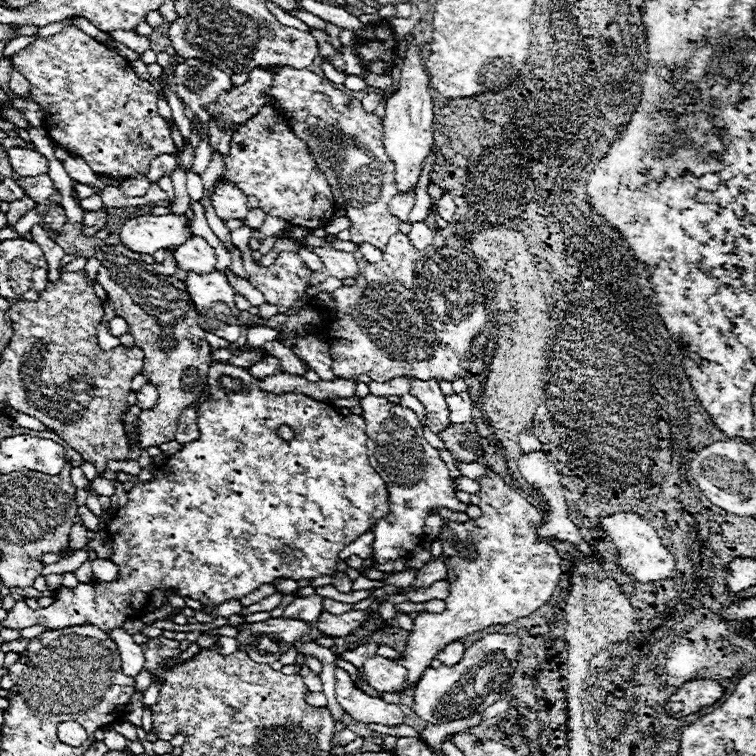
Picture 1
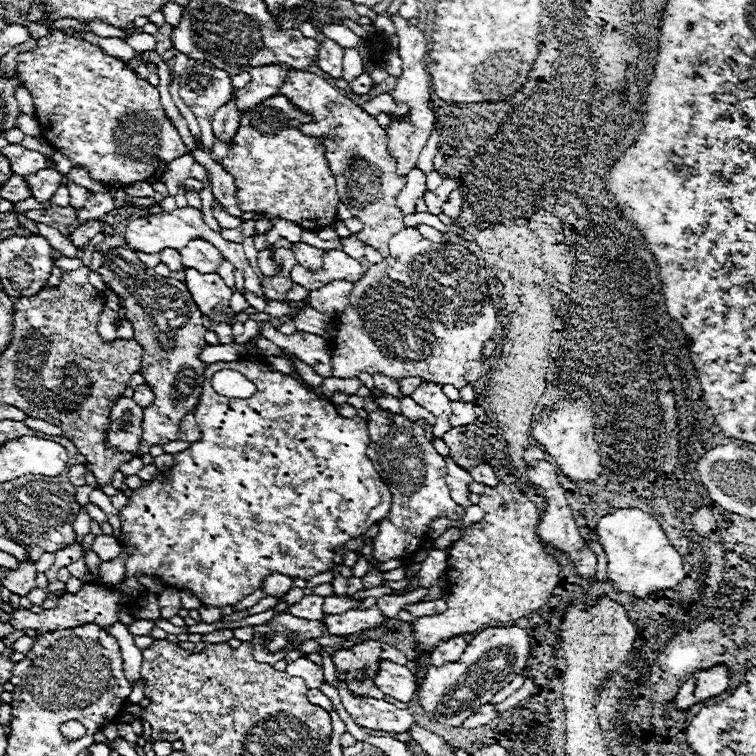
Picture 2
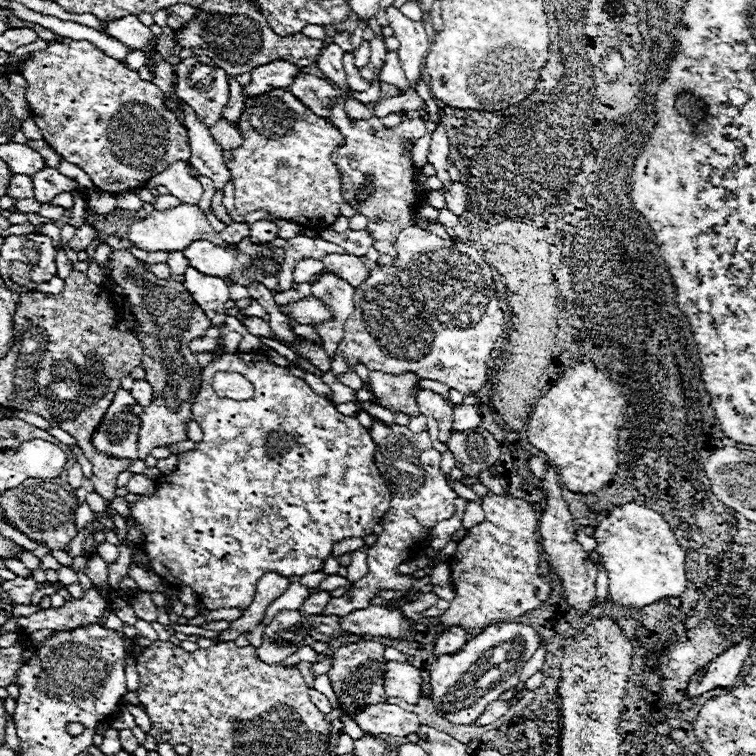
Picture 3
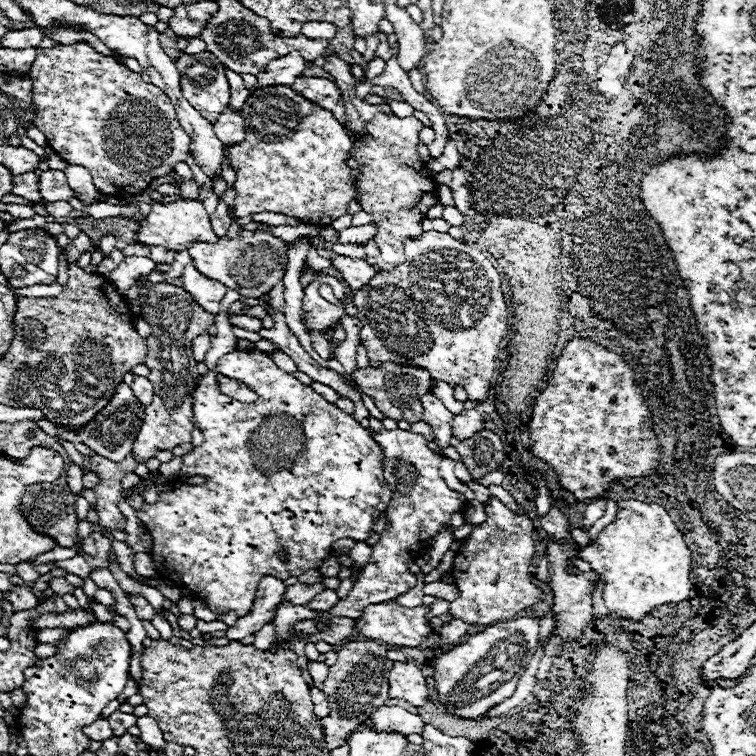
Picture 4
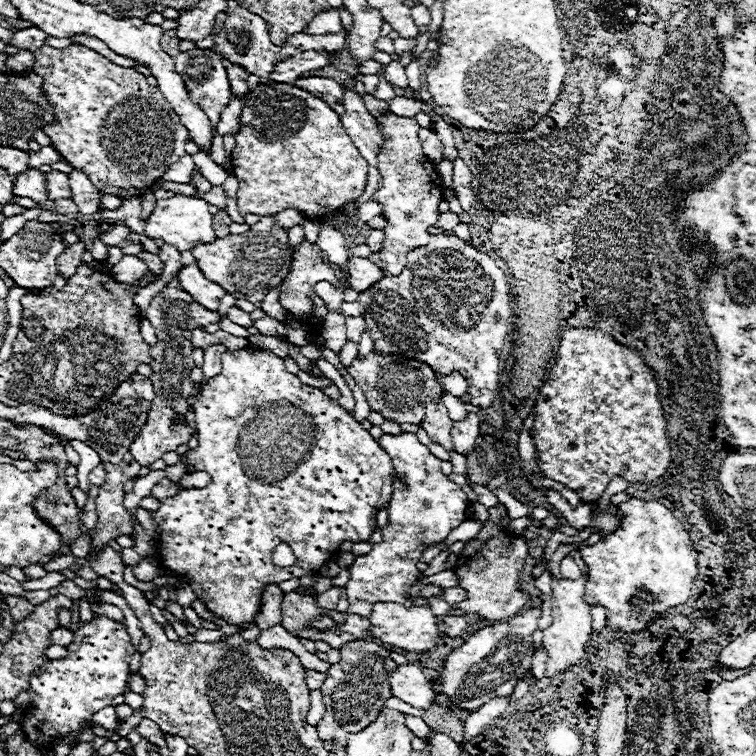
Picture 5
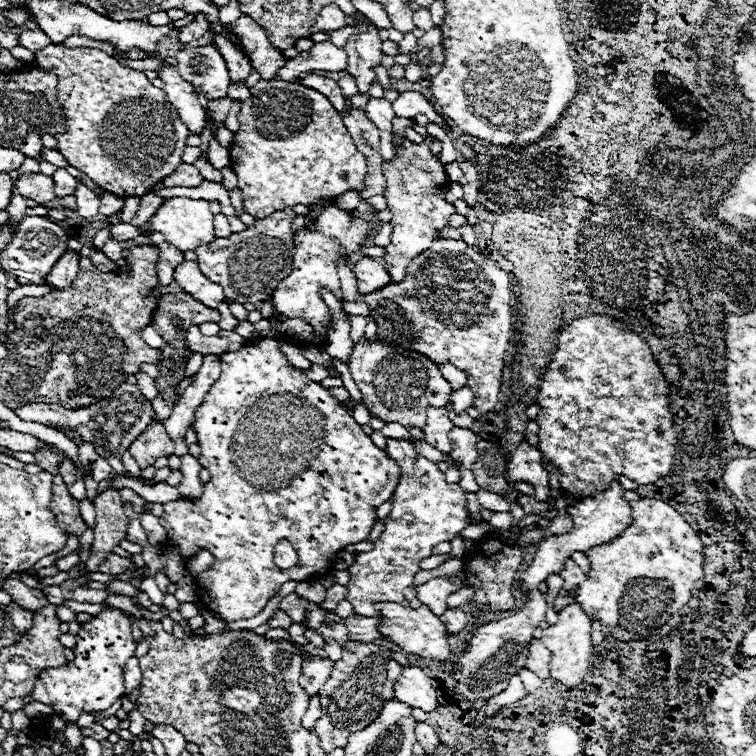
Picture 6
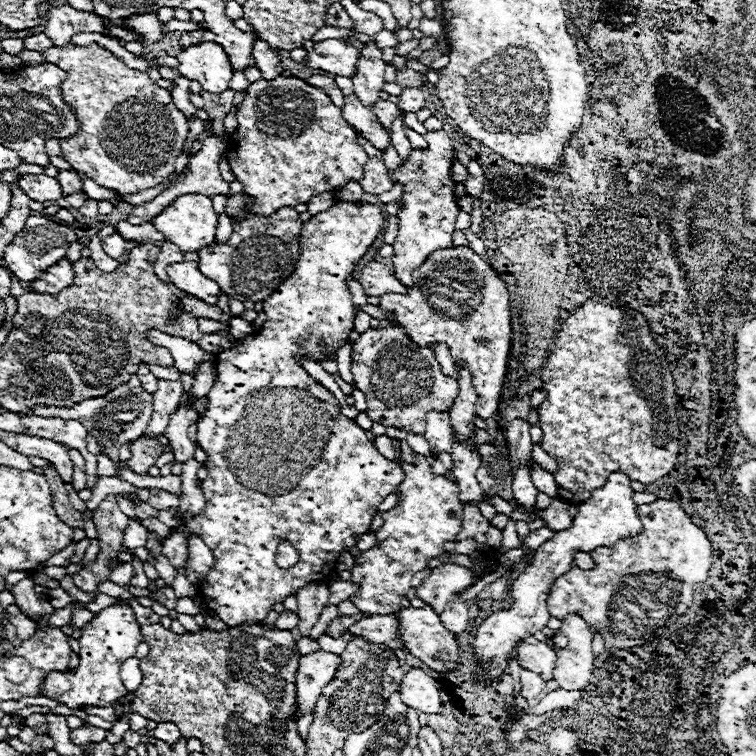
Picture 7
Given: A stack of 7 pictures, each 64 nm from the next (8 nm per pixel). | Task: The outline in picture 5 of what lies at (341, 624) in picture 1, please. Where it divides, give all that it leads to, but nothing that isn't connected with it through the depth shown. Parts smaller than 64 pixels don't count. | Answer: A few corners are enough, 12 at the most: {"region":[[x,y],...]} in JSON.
{"region":[[374,604],[370,636],[406,652],[436,646],[430,606]]}

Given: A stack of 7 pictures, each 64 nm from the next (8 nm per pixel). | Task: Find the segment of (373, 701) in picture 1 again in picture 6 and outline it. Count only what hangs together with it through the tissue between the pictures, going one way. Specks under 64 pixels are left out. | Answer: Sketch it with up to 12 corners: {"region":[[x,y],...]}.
{"region":[[416,722],[418,742],[434,754],[438,736],[426,722]]}

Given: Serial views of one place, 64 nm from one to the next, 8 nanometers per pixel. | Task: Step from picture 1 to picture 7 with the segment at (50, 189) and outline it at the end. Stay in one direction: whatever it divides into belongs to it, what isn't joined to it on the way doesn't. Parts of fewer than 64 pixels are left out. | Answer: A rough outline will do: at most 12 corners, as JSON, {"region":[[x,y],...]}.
{"region":[[60,170],[60,188],[66,196],[82,190],[82,180],[70,170]]}

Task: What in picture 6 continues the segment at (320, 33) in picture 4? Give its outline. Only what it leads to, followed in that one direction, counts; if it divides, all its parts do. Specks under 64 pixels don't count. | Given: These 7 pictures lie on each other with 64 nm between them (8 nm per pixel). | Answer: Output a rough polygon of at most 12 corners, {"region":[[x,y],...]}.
{"region":[[328,4],[318,14],[310,34],[346,26],[344,12]]}

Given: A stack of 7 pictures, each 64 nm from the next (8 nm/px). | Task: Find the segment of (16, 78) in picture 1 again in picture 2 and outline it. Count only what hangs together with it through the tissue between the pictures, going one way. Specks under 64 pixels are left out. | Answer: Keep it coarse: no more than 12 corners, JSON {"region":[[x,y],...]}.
{"region":[[24,84],[16,88],[20,112],[34,114],[32,96]]}

